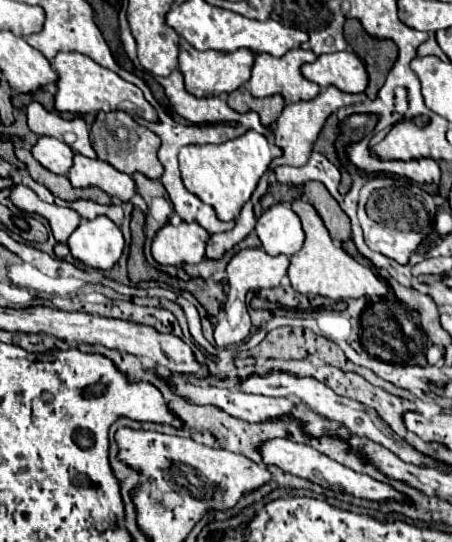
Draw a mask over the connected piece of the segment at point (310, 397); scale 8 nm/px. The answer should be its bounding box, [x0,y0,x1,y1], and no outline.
[240,373,436,465]

